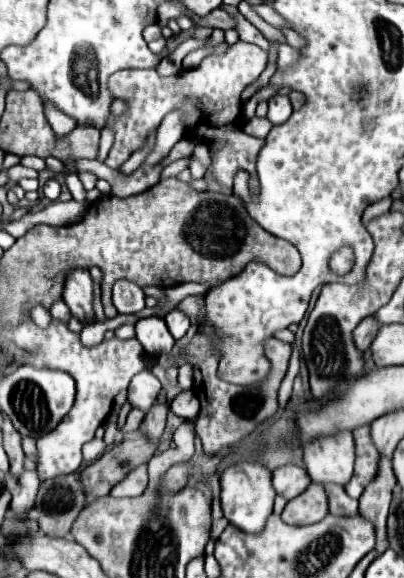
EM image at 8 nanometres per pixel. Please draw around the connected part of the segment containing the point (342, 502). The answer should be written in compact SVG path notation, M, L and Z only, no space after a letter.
M327 484L325 486L327 498L329 498L329 512L335 516L353 516L357 514L357 500L349 498L343 486Z

